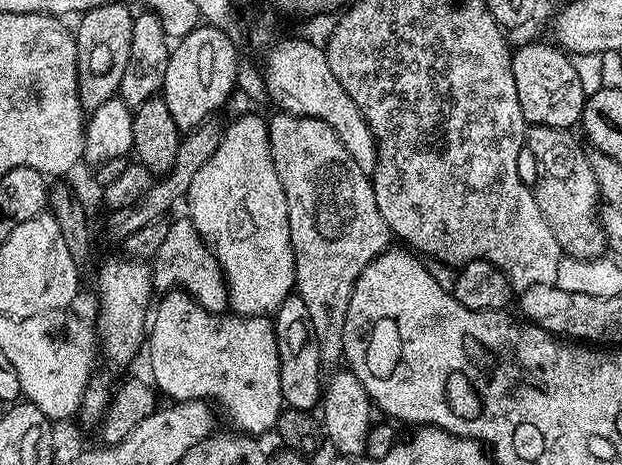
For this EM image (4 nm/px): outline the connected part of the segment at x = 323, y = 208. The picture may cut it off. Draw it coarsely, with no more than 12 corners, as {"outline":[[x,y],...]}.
{"outline":[[278,112],[294,285],[341,363],[364,268],[391,245],[371,175],[324,120]]}

